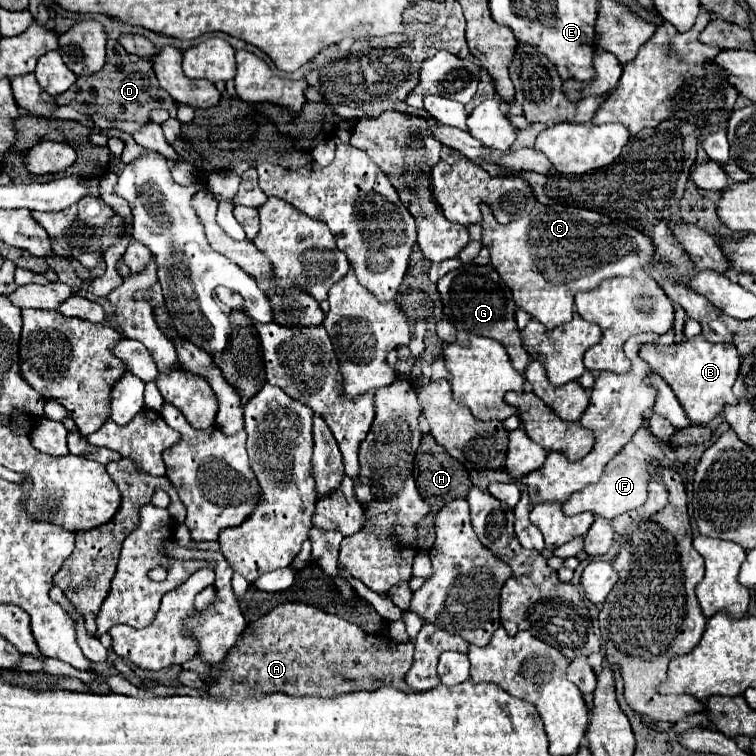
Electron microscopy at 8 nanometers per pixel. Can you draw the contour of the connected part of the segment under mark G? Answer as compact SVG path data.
M463 264L457 270L445 274L437 282L437 290L441 294L443 312L457 330L465 330L465 332L471 332L477 336L487 336L487 338L501 342L513 362L513 368L517 372L525 370L525 366L529 362L529 354L523 350L521 334L519 334L517 322L515 322L517 304L513 300L511 290L507 290L507 286L503 286L501 276L495 272L495 268L491 264L487 264L487 266Z

